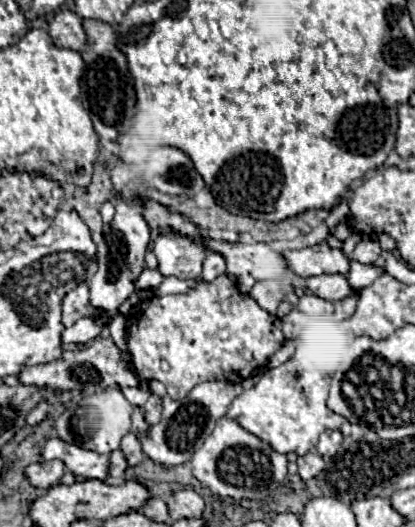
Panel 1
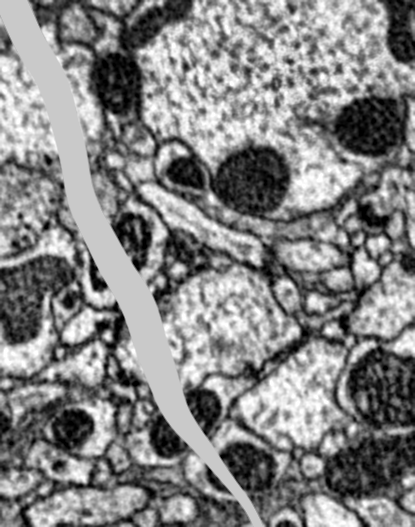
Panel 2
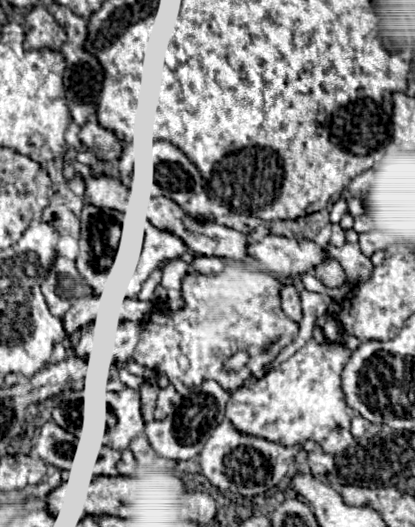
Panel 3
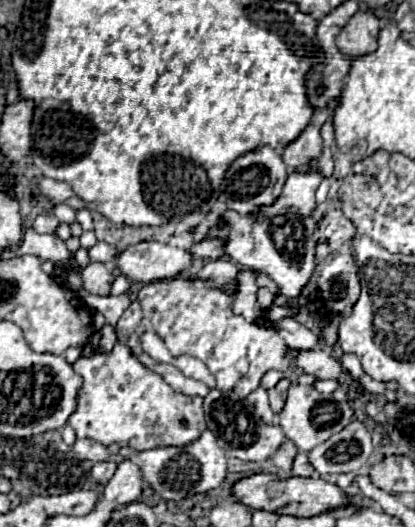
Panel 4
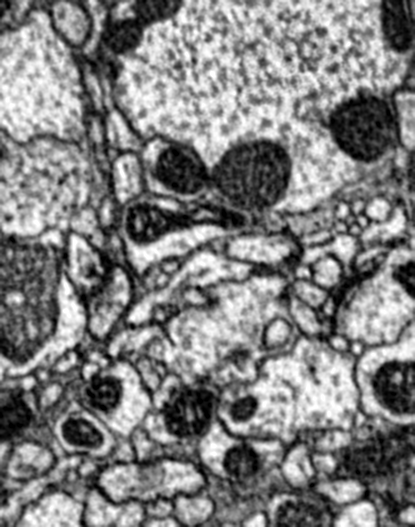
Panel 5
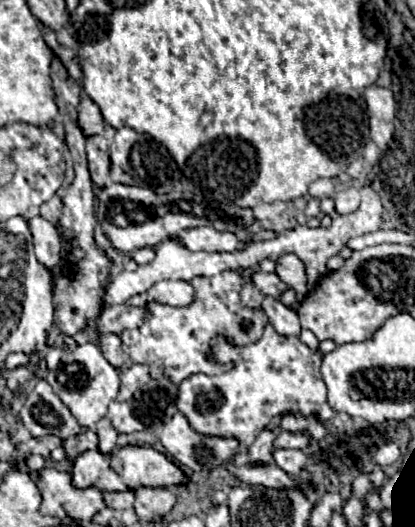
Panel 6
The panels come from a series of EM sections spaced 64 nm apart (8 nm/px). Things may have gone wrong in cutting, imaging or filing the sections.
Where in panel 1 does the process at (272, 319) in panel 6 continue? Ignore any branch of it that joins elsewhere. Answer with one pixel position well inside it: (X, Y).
(268, 293)

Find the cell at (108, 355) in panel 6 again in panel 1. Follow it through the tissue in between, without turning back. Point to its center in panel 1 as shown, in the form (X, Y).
(139, 426)

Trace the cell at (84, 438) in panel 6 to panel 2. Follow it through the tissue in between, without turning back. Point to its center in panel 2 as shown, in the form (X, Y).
(103, 471)

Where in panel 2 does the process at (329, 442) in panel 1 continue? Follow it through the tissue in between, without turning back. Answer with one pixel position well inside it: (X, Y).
(332, 446)

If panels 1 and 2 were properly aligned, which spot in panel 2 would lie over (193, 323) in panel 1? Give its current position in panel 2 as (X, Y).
(209, 315)

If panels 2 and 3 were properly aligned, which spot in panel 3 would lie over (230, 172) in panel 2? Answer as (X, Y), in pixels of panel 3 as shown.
(227, 170)

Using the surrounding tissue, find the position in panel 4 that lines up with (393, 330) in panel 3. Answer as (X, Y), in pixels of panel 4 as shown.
(30, 339)

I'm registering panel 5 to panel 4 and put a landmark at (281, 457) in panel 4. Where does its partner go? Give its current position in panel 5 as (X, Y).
(146, 444)

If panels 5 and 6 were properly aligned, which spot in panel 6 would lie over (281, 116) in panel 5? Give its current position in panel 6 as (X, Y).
(256, 110)

